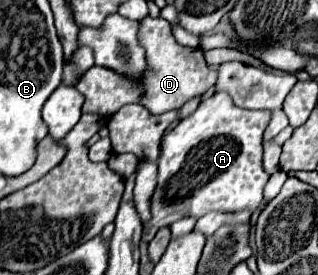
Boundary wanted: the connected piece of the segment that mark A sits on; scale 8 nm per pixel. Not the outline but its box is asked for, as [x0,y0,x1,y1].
[143,91,271,241]

